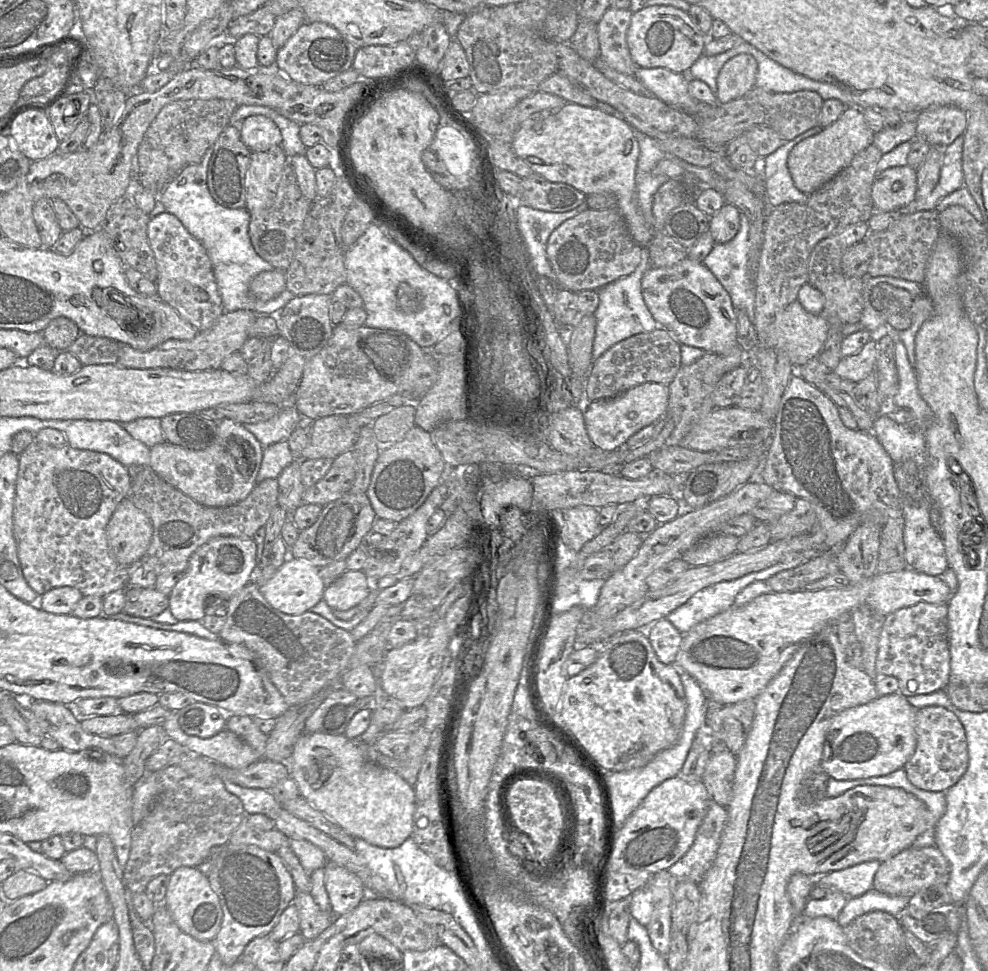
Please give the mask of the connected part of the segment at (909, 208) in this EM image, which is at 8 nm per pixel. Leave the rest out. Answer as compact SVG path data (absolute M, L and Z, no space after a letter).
M964 134L960 135L951 145L942 149L943 160L939 180L930 195L924 199L913 200L906 207L895 211L902 211L902 215L934 211L944 197L965 185L962 168L963 142Z

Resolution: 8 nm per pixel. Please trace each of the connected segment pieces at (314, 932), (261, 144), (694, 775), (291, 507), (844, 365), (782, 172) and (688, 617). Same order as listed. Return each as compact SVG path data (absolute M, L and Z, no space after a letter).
M297 891L293 903L299 914L299 932L305 940L315 939L333 922L333 913L323 911L310 892Z
M261 114L245 118L239 124L239 129L243 143L251 152L266 151L282 143L281 132L276 124Z
M705 726L700 728L693 740L687 758L679 773L687 782L702 781L702 776L711 754L713 739Z
M293 461L277 477L278 506L291 515L301 504L304 486L301 482L299 461Z
M873 338L857 353L843 357L833 370L839 377L858 383L875 371L876 341Z
M817 126L785 142L772 154L760 161L758 167L762 170L765 182L766 217L768 207L775 208L786 203L804 203L808 195L799 191L791 178L787 167L789 153L801 141L817 135L823 128Z
M795 552L788 555L779 563L776 563L763 570L746 574L734 580L722 581L710 585L695 593L687 602L685 602L683 605L681 605L680 607L672 611L670 614L668 614L665 619L667 621L671 621L677 627L677 630L680 631L681 634L685 634L697 624L731 608L734 605L735 597L737 596L737 594L749 584L755 581L766 581L770 577L781 571L795 568L801 565L802 563L806 562L807 560L816 557L816 554L819 553Z

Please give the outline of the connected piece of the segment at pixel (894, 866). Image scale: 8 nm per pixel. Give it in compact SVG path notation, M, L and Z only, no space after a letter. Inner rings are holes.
M910 846L898 854L882 861L876 871L873 889L893 896L907 896L912 898L916 893L934 885L947 885L951 867L948 860L935 846Z

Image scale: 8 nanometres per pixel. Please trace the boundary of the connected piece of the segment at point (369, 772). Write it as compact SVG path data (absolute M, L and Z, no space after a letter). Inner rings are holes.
M302 733L288 766L300 795L354 838L396 848L410 837L415 812L415 792L396 772L368 761L355 740L343 735Z

